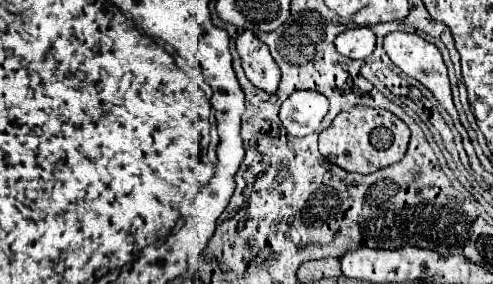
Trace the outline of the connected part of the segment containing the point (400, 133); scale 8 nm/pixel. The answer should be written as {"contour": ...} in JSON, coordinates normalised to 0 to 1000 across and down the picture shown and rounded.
{"contour":[[[722,373],[702,394],[690,394],[673,423],[673,437],[649,465],[645,514],[649,514],[649,542],[673,577],[690,585],[694,599],[726,606],[726,613],[755,613],[819,556],[828,493],[832,493],[828,444],[815,423],[807,423],[795,394],[779,380]]]}

